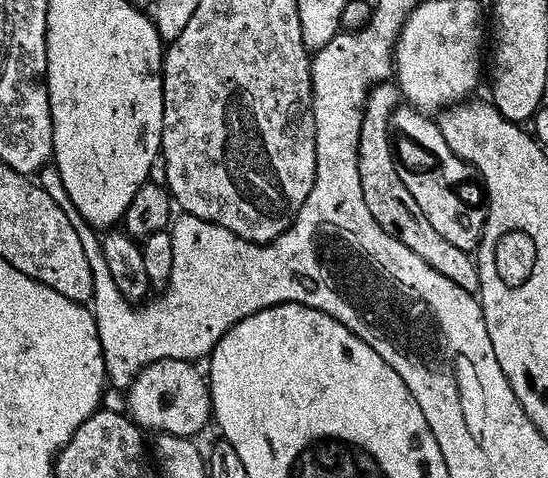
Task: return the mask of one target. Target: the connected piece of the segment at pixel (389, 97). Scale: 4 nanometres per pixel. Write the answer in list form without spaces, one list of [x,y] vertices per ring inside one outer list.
[[[393,81],[379,82],[370,88],[366,95],[366,107],[362,113],[360,124],[360,144],[358,145],[358,167],[360,168],[360,189],[364,191],[364,204],[368,204],[368,212],[376,216],[376,224],[388,232],[404,248],[412,248],[428,268],[436,268],[440,276],[448,276],[455,284],[460,284],[464,292],[477,295],[482,289],[478,275],[478,263],[467,251],[453,246],[444,240],[436,228],[420,212],[412,192],[404,188],[404,180],[400,180],[400,172],[394,147],[392,145],[392,115],[399,105],[400,91]]]

